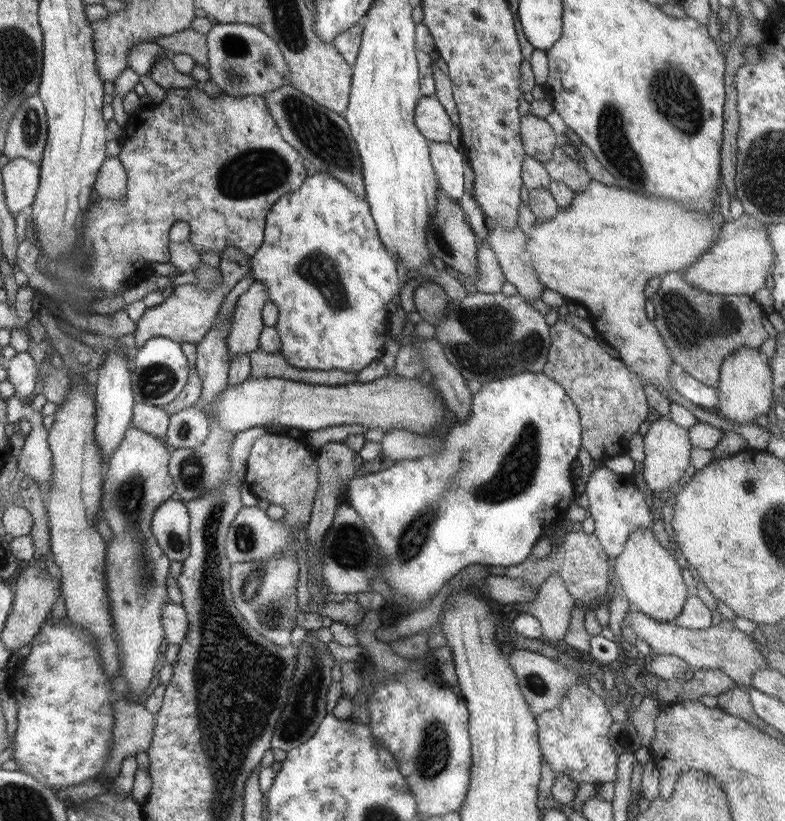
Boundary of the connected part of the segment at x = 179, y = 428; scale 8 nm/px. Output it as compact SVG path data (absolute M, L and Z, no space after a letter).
M197 407L181 410L170 417L166 444L173 453L176 449L199 447L210 434L209 420Z

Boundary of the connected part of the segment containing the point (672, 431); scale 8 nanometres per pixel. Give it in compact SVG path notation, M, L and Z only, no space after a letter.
M660 418L651 424L648 433L643 437L645 459L638 470L643 474L647 488L653 492L666 495L678 485L686 468L691 465L691 440L689 430L674 424L670 418Z

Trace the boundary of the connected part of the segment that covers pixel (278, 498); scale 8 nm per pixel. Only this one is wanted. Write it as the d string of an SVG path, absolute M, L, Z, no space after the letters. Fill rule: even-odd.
M265 432L250 450L245 484L257 499L284 508L286 514L280 522L295 533L302 524L308 524L318 494L319 470L316 454L309 451L304 438L292 439Z

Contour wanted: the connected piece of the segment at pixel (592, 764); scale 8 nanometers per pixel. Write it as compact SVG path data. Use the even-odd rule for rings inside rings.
M584 684L573 686L561 705L537 714L539 745L543 758L556 775L567 776L576 784L611 782L618 774L618 754L609 741L614 721L604 699Z

